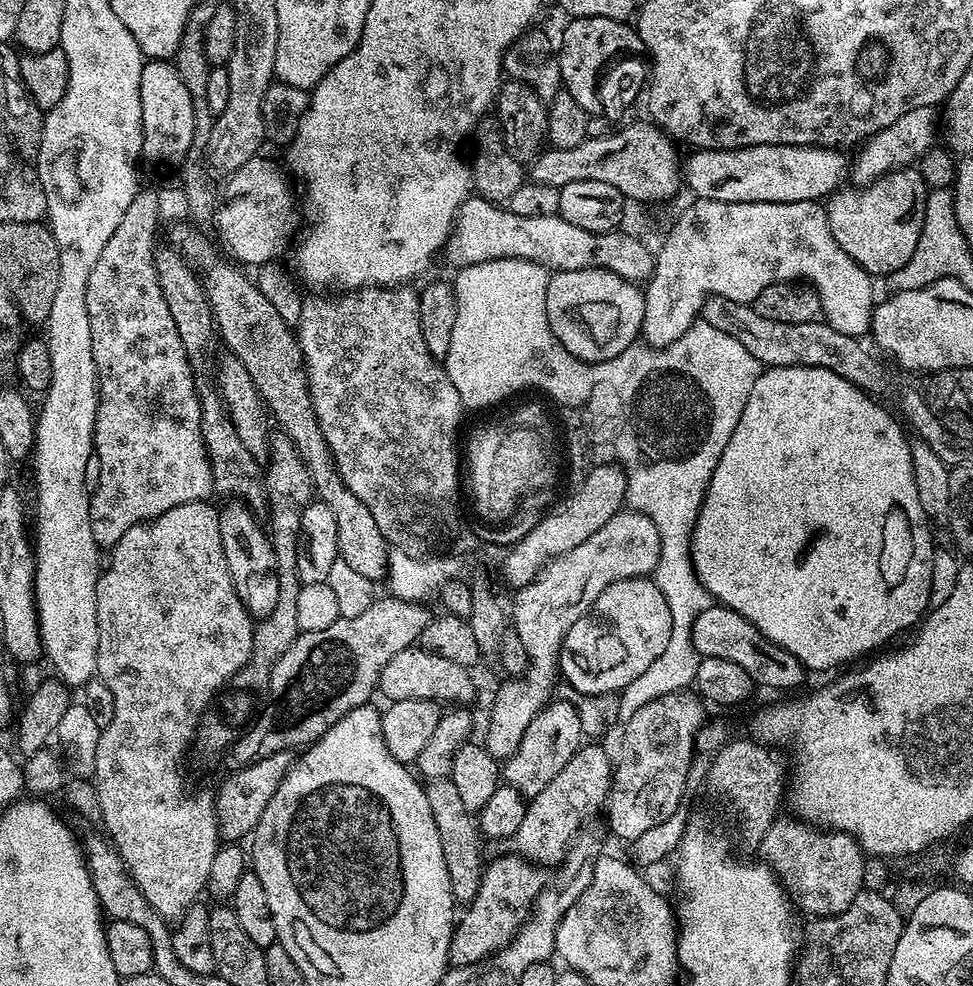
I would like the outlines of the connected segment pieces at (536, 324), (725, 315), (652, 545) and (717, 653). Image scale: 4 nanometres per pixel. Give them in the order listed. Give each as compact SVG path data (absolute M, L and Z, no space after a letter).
M498 258L497 260L487 260L471 264L459 269L455 273L454 287L456 290L456 301L458 302L458 319L454 322L454 334L450 334L450 350L442 358L445 370L448 371L450 382L454 382L454 390L458 390L458 398L465 409L468 408L488 408L491 404L496 404L499 400L507 398L511 392L516 392L519 388L541 388L544 392L556 396L562 392L562 376L560 380L560 356L562 349L558 338L552 333L552 328L548 325L548 315L546 314L546 294L548 293L549 271L540 264L535 264L529 260L519 260L518 258Z
M710 296L700 307L703 323L738 338L754 358L764 368L781 368L782 366L814 366L825 368L858 386L873 398L884 398L892 388L892 376L884 369L885 361L871 347L864 345L863 339L847 336L834 330L824 320L818 322L773 322L771 318L762 318L752 304L730 302L730 298Z
M622 510L618 514L614 514L614 518L610 518L610 522L606 522L606 526L602 526L602 530L597 530L594 534L590 534L590 538L586 538L586 542L582 542L579 546L574 546L574 550L570 550L566 554L562 554L558 559L550 561L545 568L540 571L534 582L530 582L525 588L519 589L515 593L516 601L513 602L512 608L510 604L510 624L515 629L519 638L522 640L523 646L526 646L526 658L528 659L528 668L523 676L505 679L505 684L501 686L496 697L492 700L492 713L488 716L488 740L486 739L486 747L488 753L497 758L507 758L514 754L514 750L518 750L518 742L522 742L522 734L526 734L526 726L530 726L530 722L534 722L534 718L540 713L541 708L546 707L553 699L552 691L556 688L556 680L558 681L558 673L560 670L560 650L564 646L564 639L570 630L570 626L574 626L574 622L578 622L578 618L582 618L594 606L594 602L598 598L598 594L602 594L602 590L606 590L608 586L614 582L622 582L630 578L651 577L655 573L658 562L660 561L660 535L658 534L658 526L654 526L654 522L650 522L650 518L646 518L646 514L641 512L633 512L631 510Z
M713 603L694 618L692 627L692 645L699 656L726 658L726 662L734 662L734 666L742 666L746 674L750 674L753 685L764 688L796 688L806 677L804 663L790 650L767 640L742 614L725 608L724 605Z

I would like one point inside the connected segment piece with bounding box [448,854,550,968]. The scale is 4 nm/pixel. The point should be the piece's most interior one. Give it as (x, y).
(508, 892)

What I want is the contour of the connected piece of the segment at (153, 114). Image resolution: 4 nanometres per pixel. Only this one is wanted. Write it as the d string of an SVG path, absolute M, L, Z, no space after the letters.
M148 60L142 70L142 156L164 168L183 165L194 138L194 105L186 85L179 77L175 63L168 60Z

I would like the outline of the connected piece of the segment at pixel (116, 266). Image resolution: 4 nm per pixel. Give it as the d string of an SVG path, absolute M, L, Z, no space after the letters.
M137 191L130 201L126 214L122 214L122 222L118 222L118 230L110 237L110 242L102 246L102 254L98 254L98 262L94 262L94 270L90 270L90 278L86 282L86 314L90 314L90 338L92 339L92 353L96 363L96 379L98 381L98 399L96 401L96 421L94 422L94 484L90 492L90 530L94 530L96 543L101 546L111 546L130 530L130 526L147 524L149 520L166 514L166 510L174 510L174 506L182 506L199 500L207 501L208 495L213 495L212 471L206 454L206 446L202 438L200 425L200 394L198 380L186 350L182 346L182 338L178 334L178 326L174 326L174 317L170 315L170 306L166 306L166 298L162 298L162 286L158 286L156 261L154 253L157 251L156 223L160 220L160 196L156 192Z

